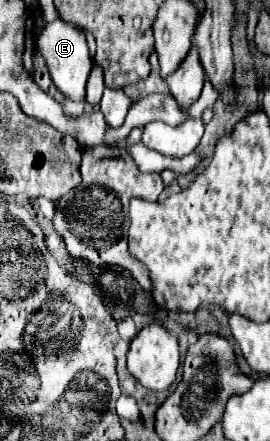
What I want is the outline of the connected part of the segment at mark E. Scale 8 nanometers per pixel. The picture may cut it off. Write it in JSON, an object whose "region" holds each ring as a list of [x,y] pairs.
{"region":[[[55,19],[53,23],[47,23],[45,31],[41,33],[41,37],[37,41],[37,47],[43,53],[43,59],[47,63],[47,69],[51,73],[55,87],[65,97],[69,97],[73,101],[83,101],[85,99],[85,83],[87,83],[89,71],[93,67],[91,57],[89,57],[89,49],[87,49],[87,41],[85,41],[85,33],[67,25],[61,19]]]}

